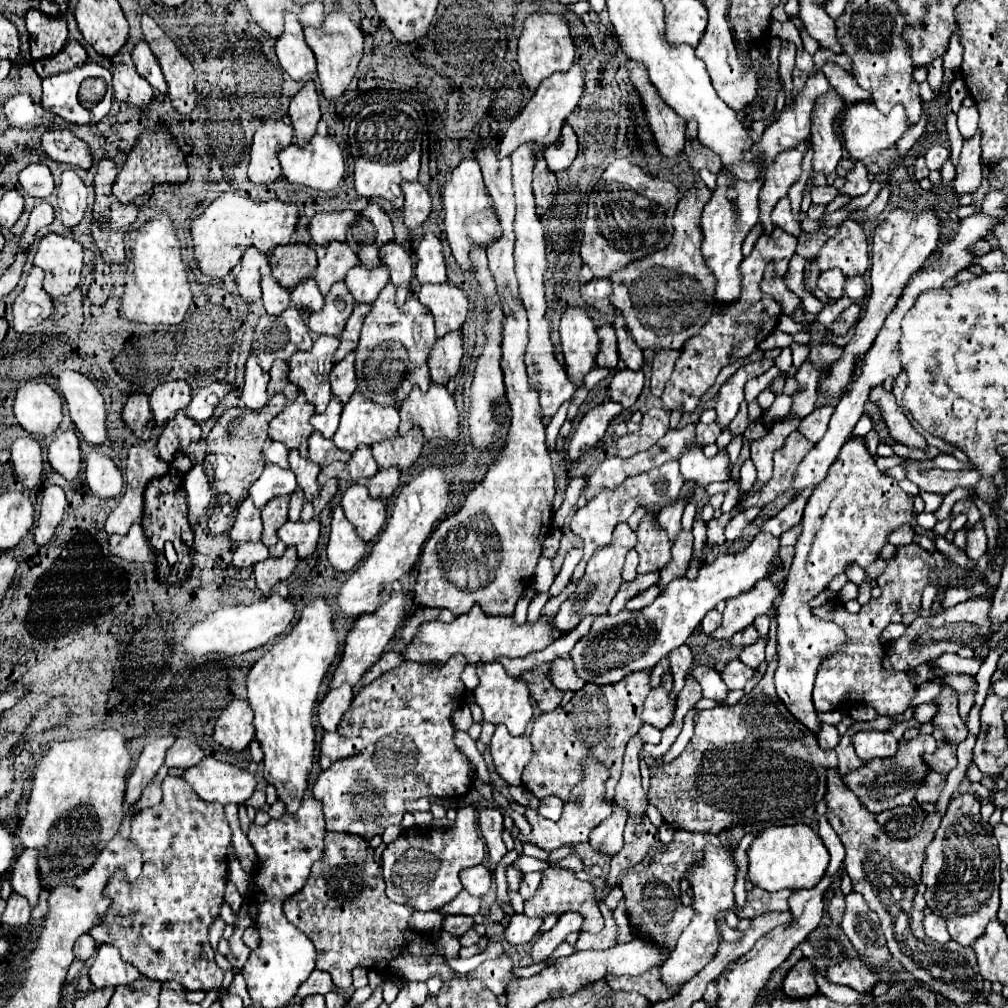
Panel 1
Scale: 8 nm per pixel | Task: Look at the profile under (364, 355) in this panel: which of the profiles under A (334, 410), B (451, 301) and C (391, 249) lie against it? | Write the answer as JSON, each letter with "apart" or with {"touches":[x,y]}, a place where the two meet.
{"A":"apart","B":{"touches":[430,313]},"C":{"touches":[394,296]}}

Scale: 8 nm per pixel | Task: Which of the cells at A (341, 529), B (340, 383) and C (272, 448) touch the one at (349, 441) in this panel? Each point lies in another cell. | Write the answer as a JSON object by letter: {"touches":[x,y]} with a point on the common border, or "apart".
{"A":"apart","B":{"touches":[349,398]},"C":"apart"}

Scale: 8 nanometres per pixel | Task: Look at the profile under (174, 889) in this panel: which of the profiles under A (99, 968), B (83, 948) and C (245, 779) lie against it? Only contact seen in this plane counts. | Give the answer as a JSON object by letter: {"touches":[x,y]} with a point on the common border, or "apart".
{"A":{"touches":[121,957]},"B":{"touches":[93,938]},"C":{"touches":[198,796]}}

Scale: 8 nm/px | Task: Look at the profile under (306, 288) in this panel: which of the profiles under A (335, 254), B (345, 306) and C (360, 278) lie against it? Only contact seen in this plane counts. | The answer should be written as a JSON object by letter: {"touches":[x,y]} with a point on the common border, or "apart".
{"A":{"touches":[317,287]},"B":{"touches":[321,307]},"C":"apart"}

